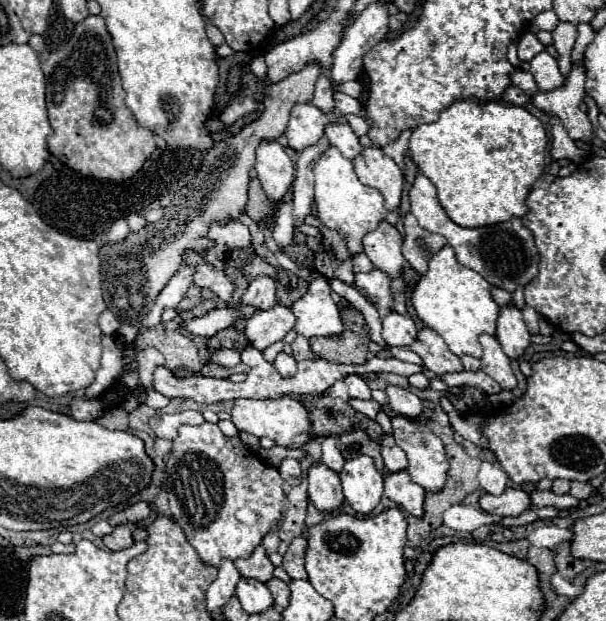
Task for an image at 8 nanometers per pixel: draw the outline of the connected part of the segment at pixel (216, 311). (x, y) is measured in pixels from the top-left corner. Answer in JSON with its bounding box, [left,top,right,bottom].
[181,302,259,336]

